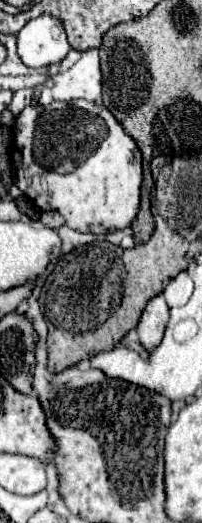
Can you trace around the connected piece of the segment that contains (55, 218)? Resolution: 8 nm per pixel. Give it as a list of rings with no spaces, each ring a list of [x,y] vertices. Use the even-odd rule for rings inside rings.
[[[45,211],[41,213],[41,221],[51,227],[51,229],[59,229],[61,225],[65,225],[65,219],[61,217],[61,213],[55,213],[55,211]]]

